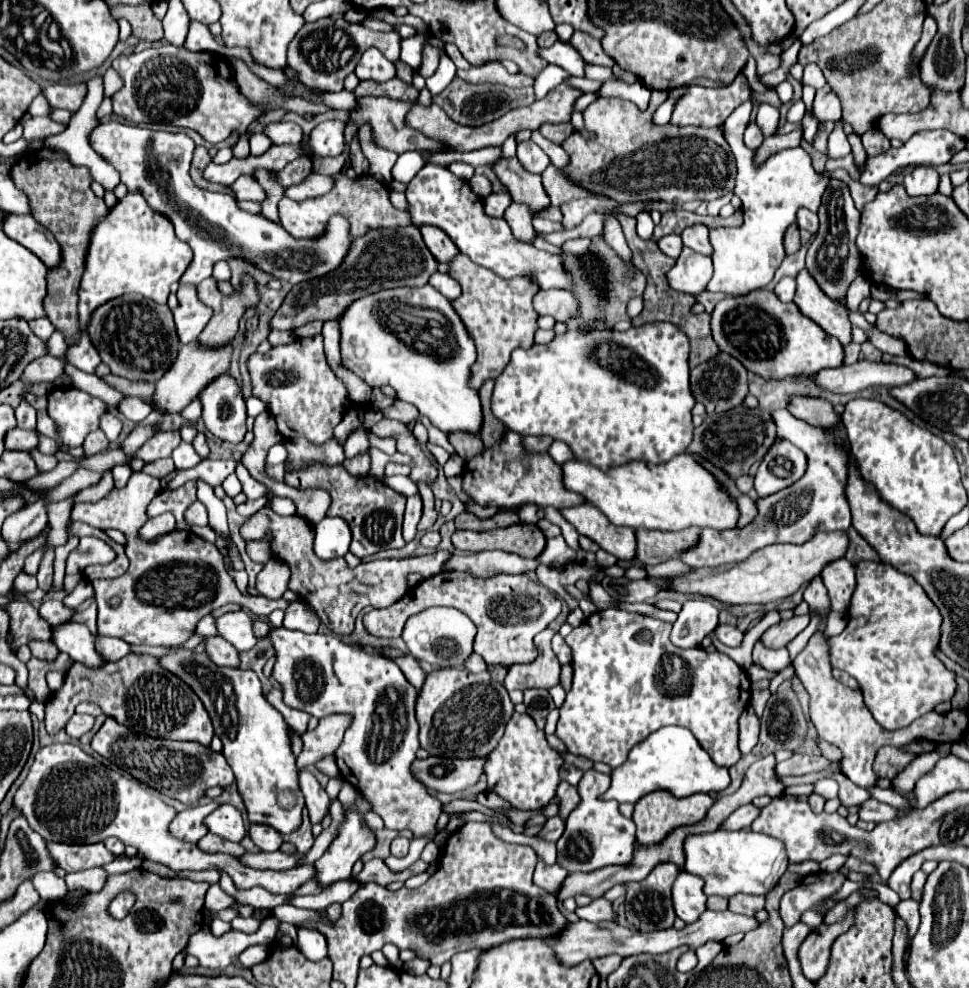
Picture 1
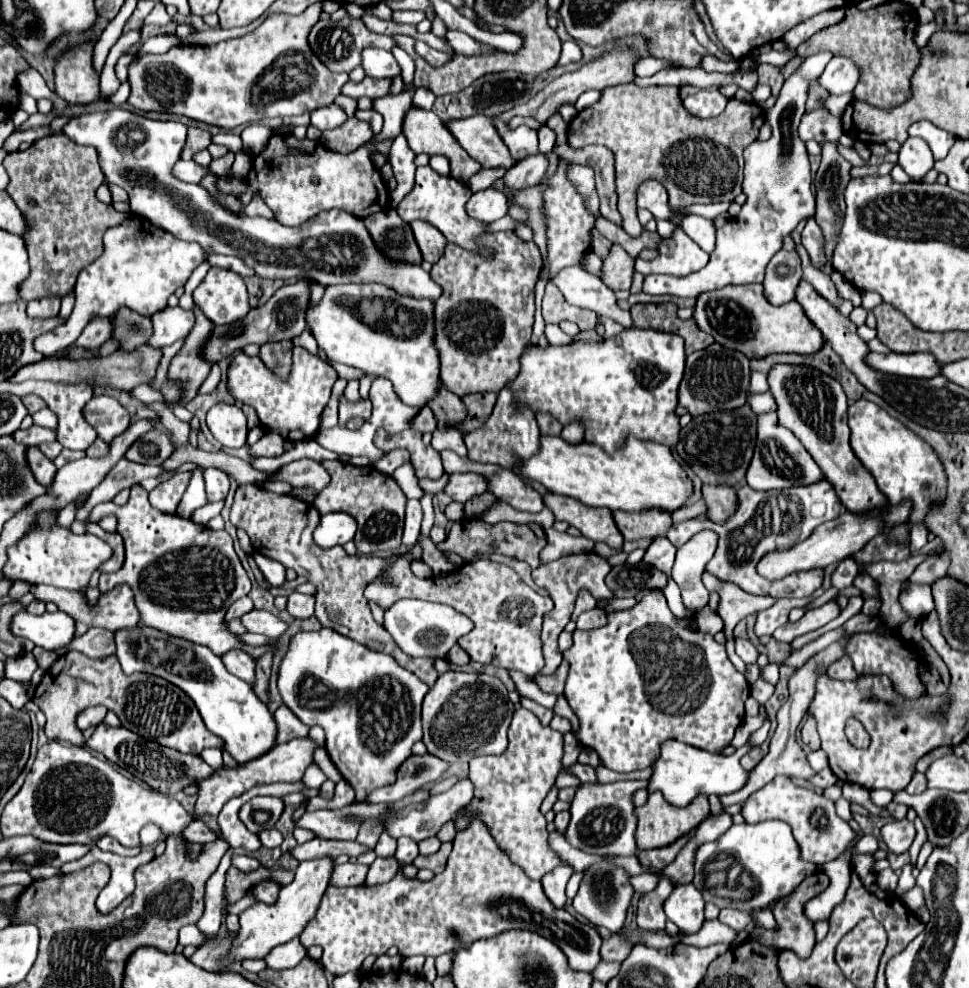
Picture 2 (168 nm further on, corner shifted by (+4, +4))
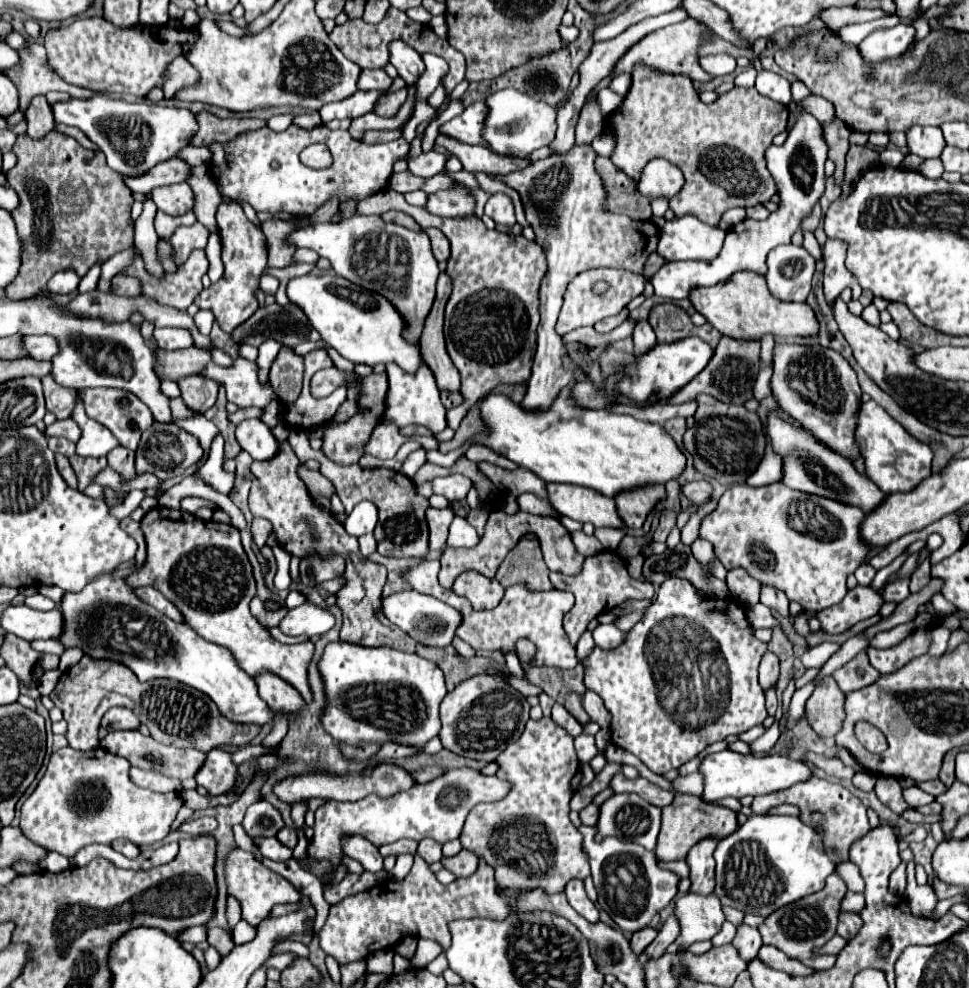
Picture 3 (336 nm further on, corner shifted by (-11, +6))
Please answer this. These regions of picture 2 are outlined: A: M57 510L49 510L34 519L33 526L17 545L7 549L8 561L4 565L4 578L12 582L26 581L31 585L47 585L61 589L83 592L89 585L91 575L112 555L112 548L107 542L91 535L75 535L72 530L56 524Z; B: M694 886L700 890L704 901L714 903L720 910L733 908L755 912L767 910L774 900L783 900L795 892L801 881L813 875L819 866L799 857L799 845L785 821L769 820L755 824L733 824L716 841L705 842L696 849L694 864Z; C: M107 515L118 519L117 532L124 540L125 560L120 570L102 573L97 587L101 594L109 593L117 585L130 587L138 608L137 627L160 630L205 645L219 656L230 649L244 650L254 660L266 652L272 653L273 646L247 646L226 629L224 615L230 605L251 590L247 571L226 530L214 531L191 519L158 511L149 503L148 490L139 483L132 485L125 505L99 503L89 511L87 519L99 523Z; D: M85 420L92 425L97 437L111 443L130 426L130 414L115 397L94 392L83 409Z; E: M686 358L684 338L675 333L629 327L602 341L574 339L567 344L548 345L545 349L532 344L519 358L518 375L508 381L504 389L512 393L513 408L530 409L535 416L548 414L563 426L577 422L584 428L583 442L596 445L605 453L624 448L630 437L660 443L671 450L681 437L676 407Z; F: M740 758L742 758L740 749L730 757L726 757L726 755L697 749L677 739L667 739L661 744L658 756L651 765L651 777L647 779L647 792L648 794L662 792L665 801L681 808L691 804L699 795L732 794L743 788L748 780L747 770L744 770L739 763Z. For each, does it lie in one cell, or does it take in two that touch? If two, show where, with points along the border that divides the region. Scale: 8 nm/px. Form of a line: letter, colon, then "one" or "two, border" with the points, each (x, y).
A: one
B: one
C: one
D: one
E: one
F: one

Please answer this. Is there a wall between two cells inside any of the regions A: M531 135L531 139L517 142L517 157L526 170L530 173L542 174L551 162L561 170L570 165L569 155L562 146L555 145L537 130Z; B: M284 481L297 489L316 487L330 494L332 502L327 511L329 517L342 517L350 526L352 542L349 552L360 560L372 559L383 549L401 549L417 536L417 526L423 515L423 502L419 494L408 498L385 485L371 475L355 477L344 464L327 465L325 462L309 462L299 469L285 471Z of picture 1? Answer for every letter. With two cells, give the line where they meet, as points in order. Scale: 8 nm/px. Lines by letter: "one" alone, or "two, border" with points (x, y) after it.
A: two, border (531, 137), (541, 149), (551, 161)
B: two, border (407, 498), (402, 516), (402, 538), (406, 542)

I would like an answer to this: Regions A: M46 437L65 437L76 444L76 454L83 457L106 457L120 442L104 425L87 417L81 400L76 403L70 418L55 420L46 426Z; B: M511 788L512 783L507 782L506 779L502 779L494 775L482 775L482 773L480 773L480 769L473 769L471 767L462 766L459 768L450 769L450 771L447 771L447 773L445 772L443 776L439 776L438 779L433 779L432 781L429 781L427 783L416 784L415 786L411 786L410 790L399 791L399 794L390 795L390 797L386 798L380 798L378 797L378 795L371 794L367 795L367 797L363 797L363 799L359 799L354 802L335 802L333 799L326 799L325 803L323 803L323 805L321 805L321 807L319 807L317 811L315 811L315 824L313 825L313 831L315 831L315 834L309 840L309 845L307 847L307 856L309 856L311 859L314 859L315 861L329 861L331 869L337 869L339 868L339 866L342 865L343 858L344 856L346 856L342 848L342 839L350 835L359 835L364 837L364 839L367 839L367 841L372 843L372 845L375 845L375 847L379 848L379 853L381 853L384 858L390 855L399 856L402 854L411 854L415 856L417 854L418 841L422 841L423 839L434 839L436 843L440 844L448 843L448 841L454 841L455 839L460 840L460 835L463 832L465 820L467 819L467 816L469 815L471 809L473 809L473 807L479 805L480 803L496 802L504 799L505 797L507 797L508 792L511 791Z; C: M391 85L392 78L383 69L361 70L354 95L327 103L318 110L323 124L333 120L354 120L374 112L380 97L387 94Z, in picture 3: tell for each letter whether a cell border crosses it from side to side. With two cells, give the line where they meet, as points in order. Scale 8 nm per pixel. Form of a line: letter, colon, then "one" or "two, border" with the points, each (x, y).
A: two, border (69, 418), (76, 423), (81, 431), (76, 444)
B: two, border (417, 841), (413, 838), (404, 837), (377, 847)
C: two, border (358, 90), (373, 89), (387, 90)

